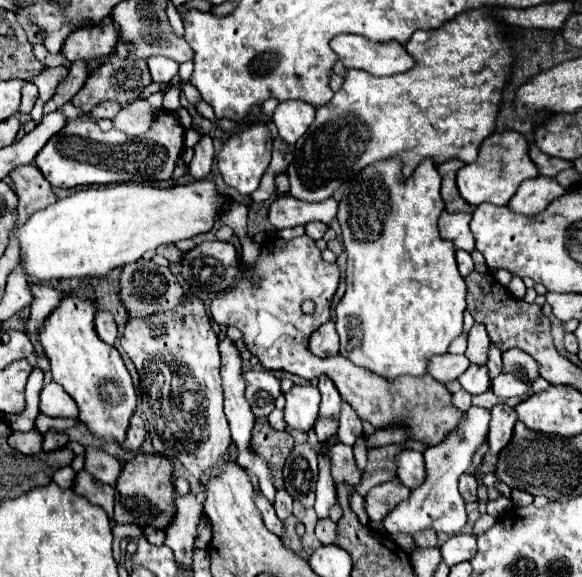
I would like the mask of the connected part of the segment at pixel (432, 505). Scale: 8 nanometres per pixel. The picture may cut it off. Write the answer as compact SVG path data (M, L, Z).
M473 406L471 410L465 412L465 418L461 420L459 428L447 436L437 446L431 446L423 452L425 456L425 466L427 466L427 478L425 482L415 488L409 496L409 500L401 502L395 510L391 510L383 518L383 528L389 534L395 532L405 532L405 534L415 534L423 528L433 528L435 532L447 532L447 534L459 534L461 528L467 522L467 512L465 512L465 502L457 490L457 480L459 476L469 468L471 458L479 444L485 440L489 432L489 410Z

